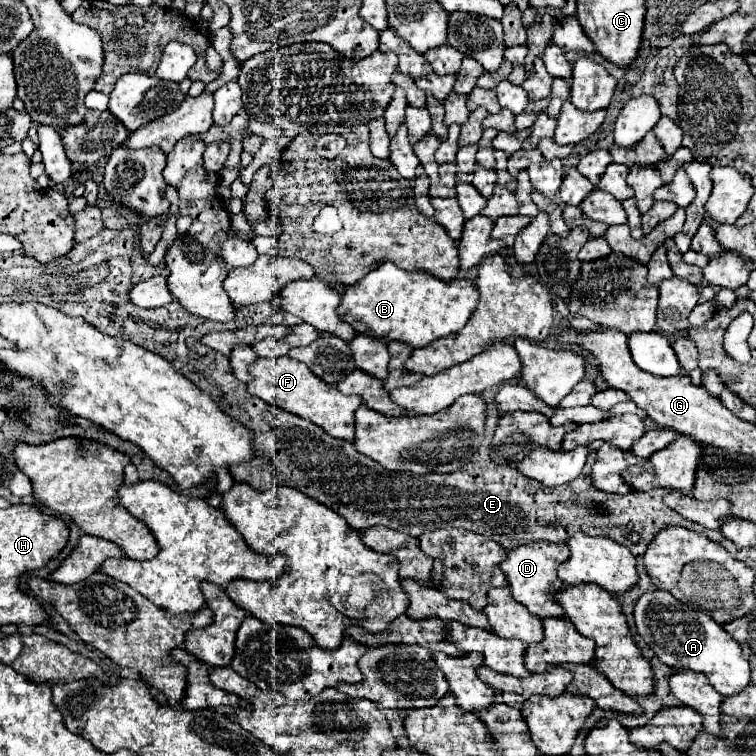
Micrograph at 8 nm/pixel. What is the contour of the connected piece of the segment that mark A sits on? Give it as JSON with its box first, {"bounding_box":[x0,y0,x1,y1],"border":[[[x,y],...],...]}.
{"bounding_box":[634,591,750,695],"border":[[[648,591],[634,605],[634,621],[640,637],[656,657],[674,669],[706,673],[720,695],[734,695],[750,683],[750,663],[742,657],[740,645],[706,613],[688,609],[668,591]]]}

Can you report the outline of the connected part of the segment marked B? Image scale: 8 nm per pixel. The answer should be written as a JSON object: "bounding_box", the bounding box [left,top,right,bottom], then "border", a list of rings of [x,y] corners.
{"bounding_box":[338,261,478,347],"border":[[[384,261],[364,279],[346,289],[338,315],[358,333],[370,333],[384,341],[404,341],[412,347],[426,347],[440,337],[460,331],[474,313],[478,295],[474,281],[442,281],[428,271],[406,271]]]}

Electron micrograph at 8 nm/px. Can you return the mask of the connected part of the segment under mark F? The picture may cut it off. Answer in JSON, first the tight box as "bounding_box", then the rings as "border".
{"bounding_box":[248,357,360,441],"border":[[[260,357],[252,367],[252,383],[248,383],[248,391],[284,411],[300,415],[314,425],[322,427],[328,435],[354,441],[354,413],[360,407],[360,397],[356,395],[342,395],[334,385],[326,385],[320,381],[304,363],[294,361],[290,357]]]}

